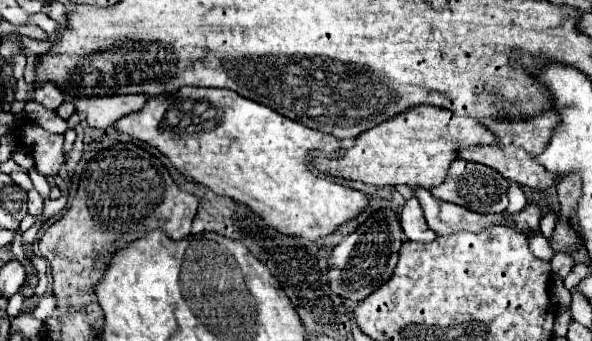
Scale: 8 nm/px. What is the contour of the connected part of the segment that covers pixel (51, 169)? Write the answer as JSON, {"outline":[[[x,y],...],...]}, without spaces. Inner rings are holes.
{"outline":[[[27,122],[21,128],[21,140],[31,150],[33,158],[35,158],[35,168],[43,176],[59,174],[59,170],[65,162],[61,134],[51,134],[47,130],[43,130],[37,122]]]}

